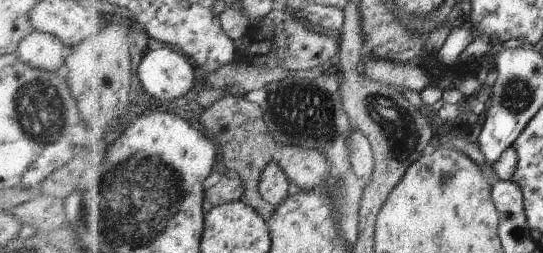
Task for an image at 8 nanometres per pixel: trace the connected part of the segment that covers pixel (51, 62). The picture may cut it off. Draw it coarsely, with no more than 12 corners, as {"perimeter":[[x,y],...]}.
{"perimeter":[[33,30],[17,46],[32,68],[62,72],[67,50],[53,34]]}

